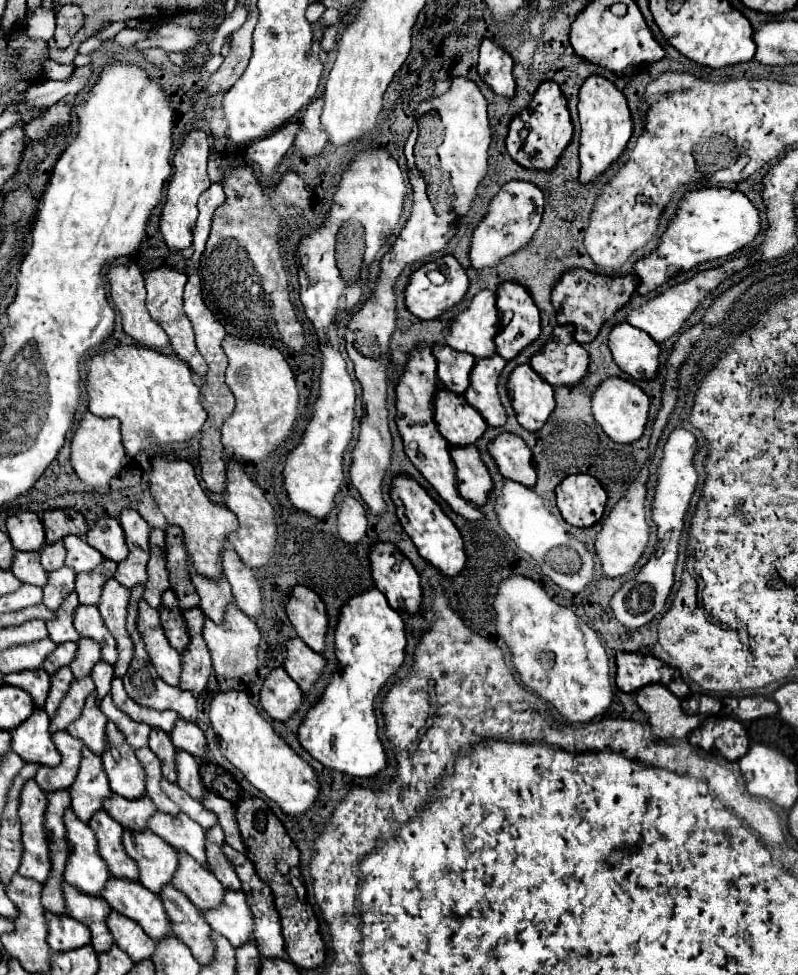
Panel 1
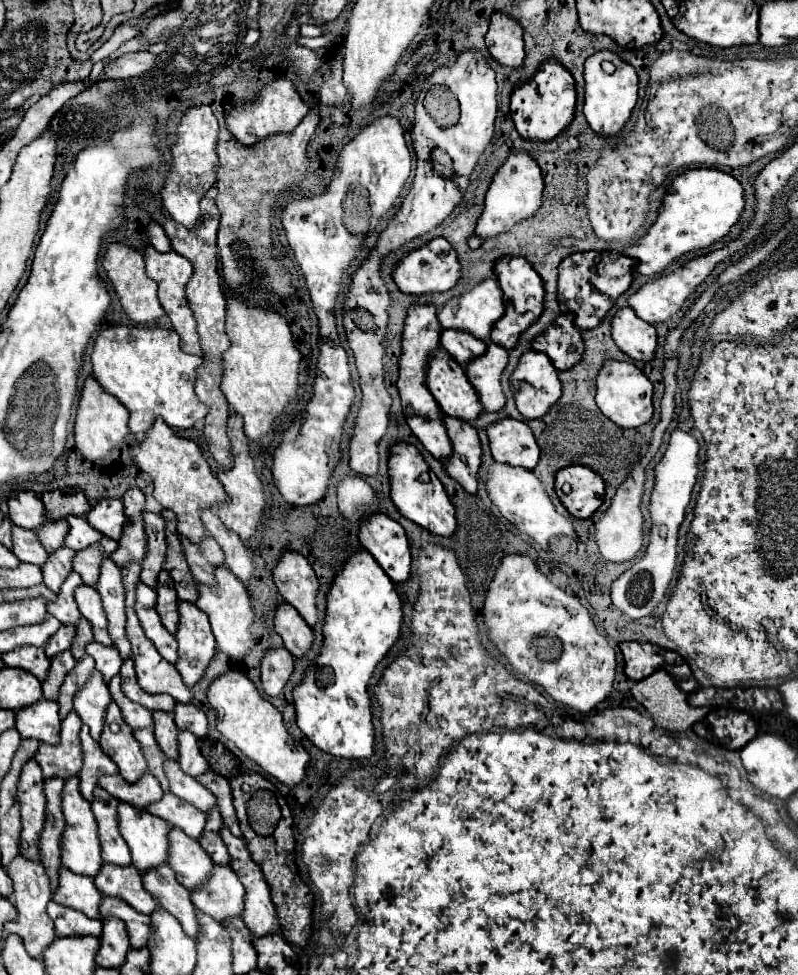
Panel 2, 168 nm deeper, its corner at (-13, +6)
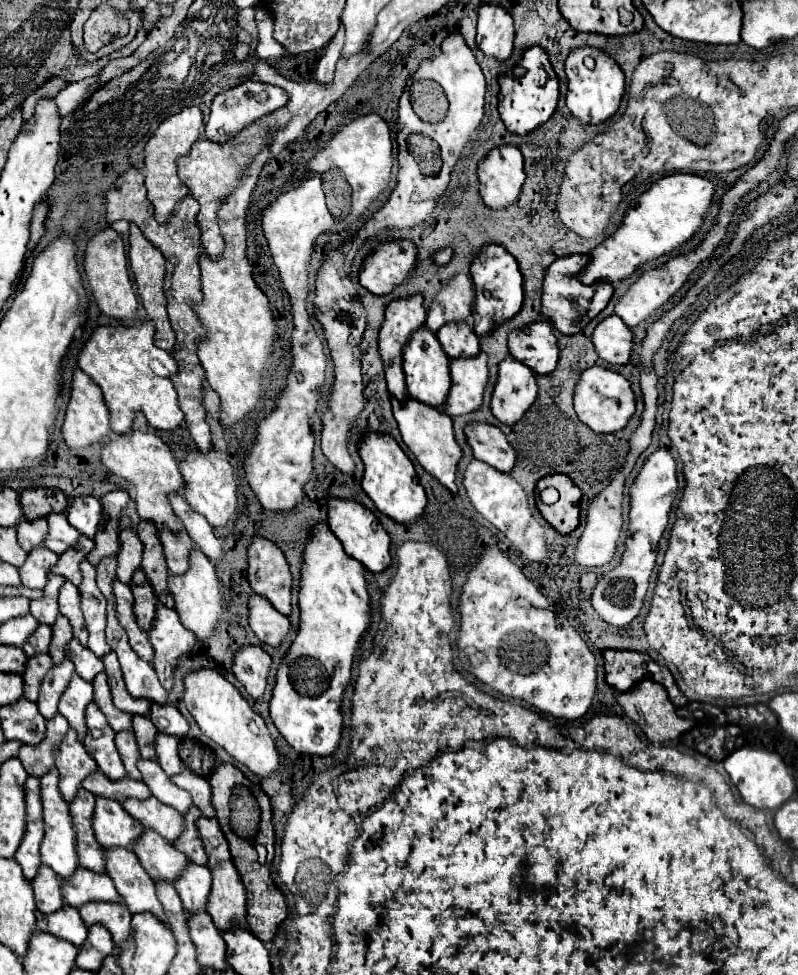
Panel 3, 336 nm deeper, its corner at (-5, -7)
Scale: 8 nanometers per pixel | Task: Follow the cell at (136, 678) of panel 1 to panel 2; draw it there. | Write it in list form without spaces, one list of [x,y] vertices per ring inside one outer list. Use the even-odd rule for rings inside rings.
[[[128,563],[128,565],[122,567],[122,579],[124,579],[124,589],[126,589],[126,617],[128,617],[126,619],[126,637],[132,643],[132,659],[134,659],[138,683],[146,693],[168,693],[180,703],[190,703],[192,693],[182,683],[182,677],[178,675],[176,667],[172,663],[166,663],[166,659],[162,659],[162,655],[156,651],[154,643],[150,643],[150,639],[146,639],[146,635],[144,635],[140,623],[138,623],[138,617],[136,617],[136,611],[134,611],[134,587],[140,581],[138,575],[140,575],[140,565],[138,563]]]

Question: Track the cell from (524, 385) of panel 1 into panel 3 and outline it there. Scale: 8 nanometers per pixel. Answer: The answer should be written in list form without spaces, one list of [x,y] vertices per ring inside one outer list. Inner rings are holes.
[[[506,358],[500,362],[498,384],[492,394],[492,414],[506,426],[516,424],[538,396],[536,374],[526,364]]]

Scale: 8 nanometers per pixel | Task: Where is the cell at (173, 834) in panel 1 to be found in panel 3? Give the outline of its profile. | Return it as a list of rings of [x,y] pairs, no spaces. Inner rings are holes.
[[[154,796],[150,800],[134,800],[134,798],[128,798],[122,806],[144,828],[156,830],[168,842],[178,840],[178,836],[182,834],[182,814],[176,812],[174,808],[162,804]]]

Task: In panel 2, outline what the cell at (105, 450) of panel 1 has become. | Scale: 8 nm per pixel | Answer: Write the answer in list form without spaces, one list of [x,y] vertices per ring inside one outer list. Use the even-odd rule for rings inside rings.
[[[90,375],[82,387],[80,403],[76,411],[76,425],[74,425],[74,439],[76,449],[88,461],[104,459],[112,449],[118,449],[128,435],[128,409],[110,393],[102,389],[102,385]]]

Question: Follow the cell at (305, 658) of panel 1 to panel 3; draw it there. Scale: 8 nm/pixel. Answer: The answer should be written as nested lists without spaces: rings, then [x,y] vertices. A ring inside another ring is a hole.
[[[262,596],[250,598],[250,620],[248,622],[254,634],[264,644],[270,644],[272,648],[278,648],[290,632],[290,620],[284,614],[280,614],[270,604],[270,600]]]

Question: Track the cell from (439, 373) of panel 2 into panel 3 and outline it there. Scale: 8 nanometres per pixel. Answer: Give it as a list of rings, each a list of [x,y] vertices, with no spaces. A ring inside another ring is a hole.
[[[420,328],[410,336],[410,342],[406,344],[406,350],[404,350],[404,364],[402,366],[404,366],[404,374],[406,374],[408,394],[422,404],[444,410],[450,386],[452,386],[450,372],[448,372],[450,360],[446,358],[446,352],[438,344],[438,338],[428,328]]]

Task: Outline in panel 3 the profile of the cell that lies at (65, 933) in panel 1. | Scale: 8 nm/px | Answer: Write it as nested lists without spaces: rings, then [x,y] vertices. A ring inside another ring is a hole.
[[[64,906],[62,910],[54,912],[54,914],[40,914],[36,912],[36,928],[40,932],[52,934],[56,938],[68,940],[74,946],[82,946],[88,934],[86,924],[82,924],[82,918],[78,914],[76,908]]]

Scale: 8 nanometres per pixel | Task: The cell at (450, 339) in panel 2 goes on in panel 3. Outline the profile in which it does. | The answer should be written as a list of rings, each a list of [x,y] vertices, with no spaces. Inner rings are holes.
[[[446,324],[438,330],[436,338],[446,350],[448,358],[474,358],[480,352],[480,340],[468,324]]]

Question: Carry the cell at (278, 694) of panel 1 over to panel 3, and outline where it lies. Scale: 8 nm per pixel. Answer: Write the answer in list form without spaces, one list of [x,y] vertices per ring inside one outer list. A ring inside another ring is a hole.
[[[258,646],[242,648],[234,658],[234,676],[244,684],[252,698],[260,698],[268,684],[272,658]]]

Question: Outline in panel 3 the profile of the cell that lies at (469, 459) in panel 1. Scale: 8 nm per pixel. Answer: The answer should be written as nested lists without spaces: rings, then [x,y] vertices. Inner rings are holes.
[[[392,398],[392,408],[394,408],[394,418],[398,422],[398,428],[402,432],[402,440],[414,452],[420,466],[428,474],[432,474],[444,488],[448,488],[452,494],[456,494],[458,492],[456,470],[458,470],[458,462],[462,458],[462,448],[458,446],[458,442],[454,438],[452,418],[446,412],[420,404],[418,400],[412,400],[412,398],[406,404],[400,404],[398,400]]]

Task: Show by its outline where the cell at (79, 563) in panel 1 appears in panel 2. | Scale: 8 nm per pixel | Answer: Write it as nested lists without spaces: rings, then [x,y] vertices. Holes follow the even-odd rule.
[[[68,515],[66,517],[70,529],[68,529],[68,535],[64,539],[64,545],[78,551],[82,547],[88,547],[90,543],[98,543],[98,539],[102,539],[102,533],[96,531],[88,521],[86,517],[76,517],[76,515]]]

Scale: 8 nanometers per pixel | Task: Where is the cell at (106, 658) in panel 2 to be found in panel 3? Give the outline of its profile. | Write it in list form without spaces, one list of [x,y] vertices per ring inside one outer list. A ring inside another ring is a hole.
[[[76,638],[66,646],[66,656],[74,662],[76,674],[82,676],[86,682],[92,682],[98,672],[104,672],[102,660],[96,658],[88,648],[80,646]]]

